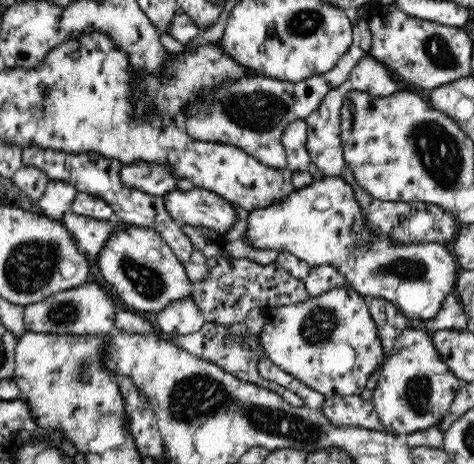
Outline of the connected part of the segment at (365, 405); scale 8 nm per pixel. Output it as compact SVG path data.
M360 395L326 397L319 410L336 427L357 427L385 431L374 406Z

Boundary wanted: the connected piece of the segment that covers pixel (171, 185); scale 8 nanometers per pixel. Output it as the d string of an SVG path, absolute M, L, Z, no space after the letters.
M144 161L122 166L118 177L124 187L154 196L163 196L170 190L176 189L176 182L178 182L176 176L172 175L170 167L148 165Z

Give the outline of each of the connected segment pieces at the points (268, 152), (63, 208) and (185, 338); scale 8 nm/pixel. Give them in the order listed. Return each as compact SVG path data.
M352 44L350 47L351 48L348 50L348 52L346 52L346 55L343 58L340 58L340 61L338 61L338 64L332 70L325 72L320 76L314 75L313 77L307 78L306 80L300 82L282 82L260 75L247 75L242 76L242 78L236 78L236 80L232 80L232 82L224 82L224 84L221 84L220 82L218 86L214 86L213 88L202 88L202 90L198 90L198 96L196 96L196 100L188 102L188 106L184 106L184 108L182 108L181 116L183 116L183 118L180 120L180 122L192 138L199 138L199 140L202 141L220 142L227 145L237 146L266 166L275 169L286 169L287 154L285 151L285 146L282 142L282 133L284 132L284 129L291 122L294 122L295 120L305 120L307 116L310 116L310 114L312 114L312 112L314 112L321 105L321 102L326 96L326 93L330 92L332 89L335 89L337 86L340 86L348 78L348 75L352 72L352 69L356 66L356 64L358 64L358 62L360 62L360 60L362 60L362 58L367 55L364 50L359 48L359 45Z
M51 180L38 201L42 209L41 214L58 221L68 210L71 210L78 191L69 182Z
M205 322L200 330L187 334L187 335L173 335L168 337L180 348L195 354L198 357L205 358L206 360L222 366L226 372L232 373L234 377L240 379L240 381L246 381L254 383L262 388L271 390L275 394L278 394L282 399L288 402L288 405L294 406L296 408L305 407L302 398L299 398L290 392L290 390L280 386L280 384L275 382L270 382L264 377L258 374L258 369L256 369L256 362L258 362L258 353L254 349L250 349L250 346L242 347L238 341L226 341L226 327L218 325L218 323Z

